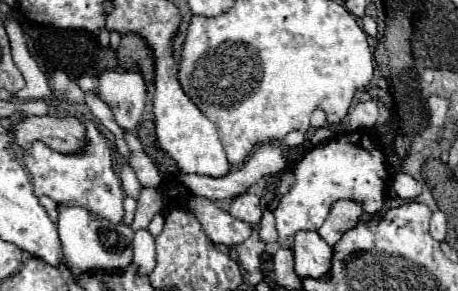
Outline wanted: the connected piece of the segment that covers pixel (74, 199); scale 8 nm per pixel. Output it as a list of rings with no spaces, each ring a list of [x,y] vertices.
[[[88,120],[84,126],[88,136],[88,146],[82,154],[60,154],[50,150],[42,142],[34,142],[32,150],[24,152],[24,162],[32,174],[34,194],[48,196],[58,204],[84,206],[100,218],[108,218],[110,222],[120,222],[124,218],[124,206],[122,206],[124,190],[120,178],[112,170],[110,146],[106,144],[104,136],[98,132],[92,120]]]

